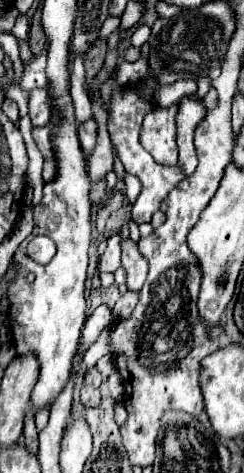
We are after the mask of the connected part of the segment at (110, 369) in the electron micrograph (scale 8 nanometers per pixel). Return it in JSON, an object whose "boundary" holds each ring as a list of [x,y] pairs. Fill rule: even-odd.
{"boundary":[[[106,355],[98,360],[96,363],[98,371],[102,373],[102,376],[109,377],[111,374],[116,372],[116,367],[114,364],[114,358],[112,355]]]}

